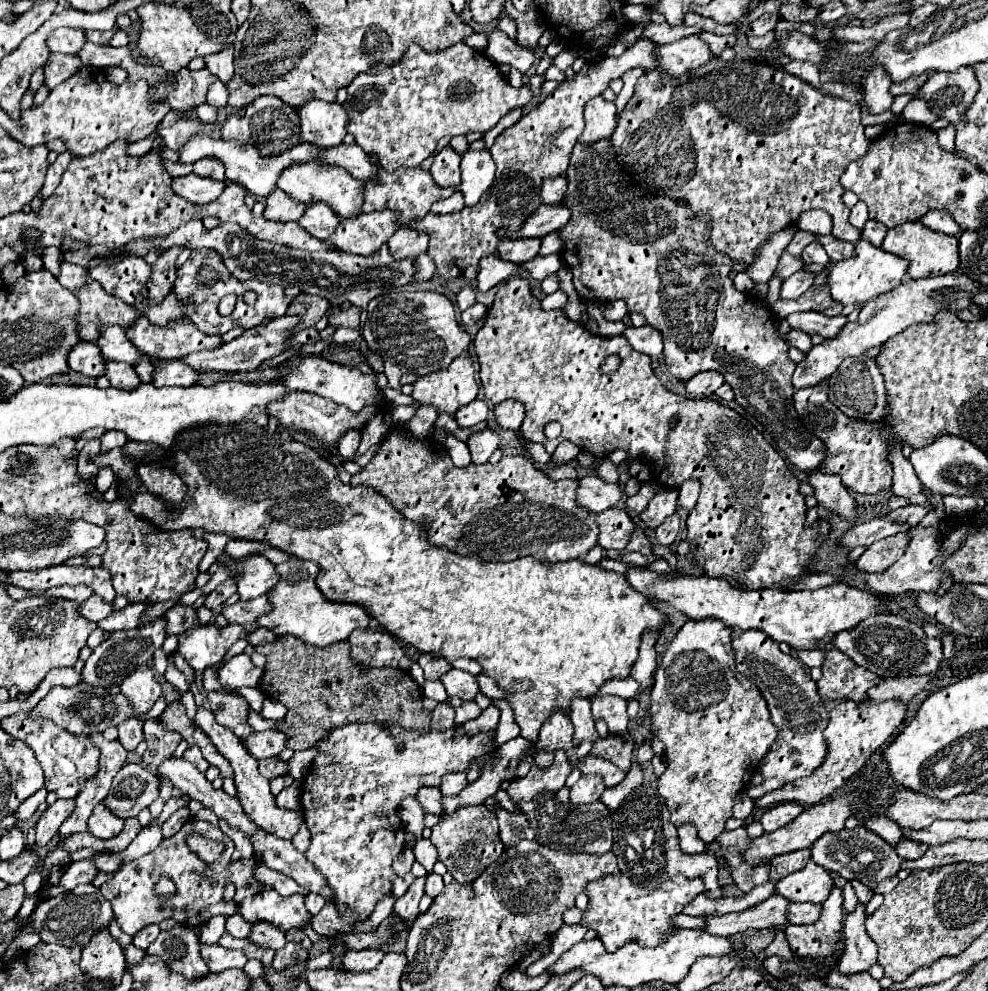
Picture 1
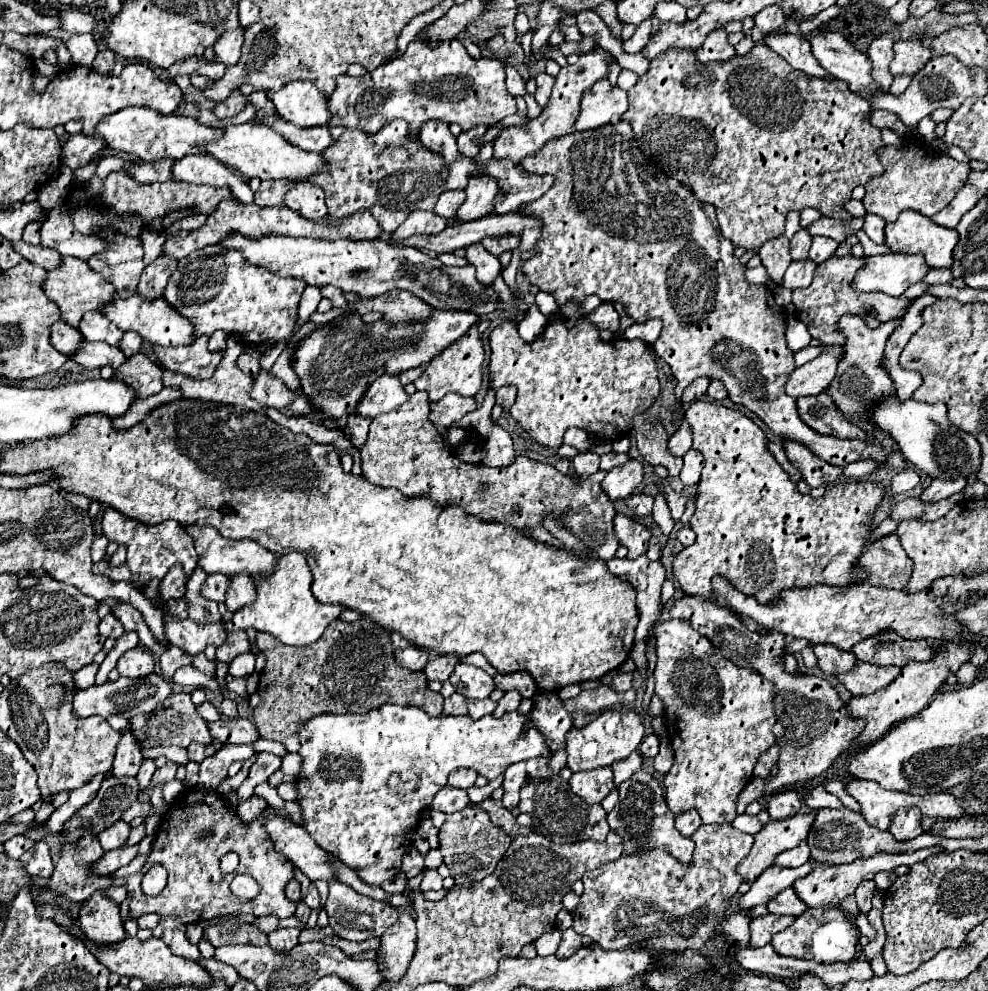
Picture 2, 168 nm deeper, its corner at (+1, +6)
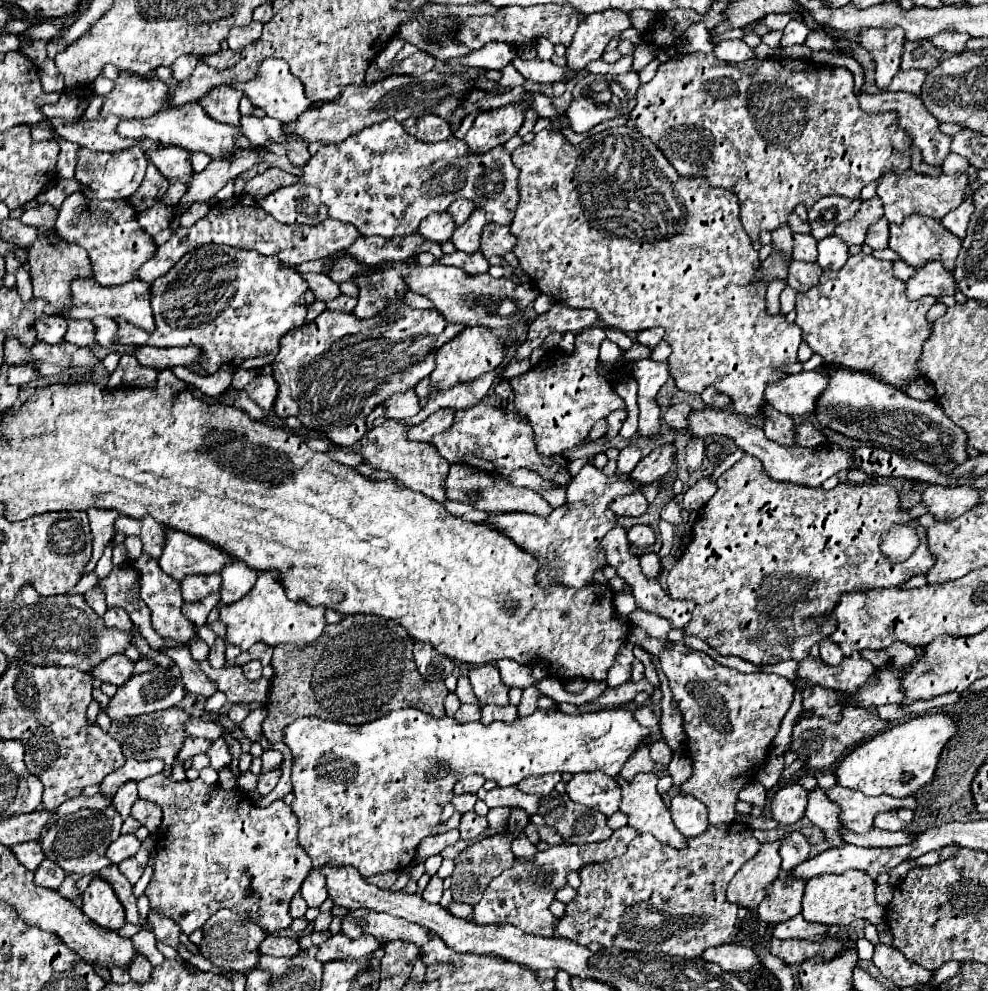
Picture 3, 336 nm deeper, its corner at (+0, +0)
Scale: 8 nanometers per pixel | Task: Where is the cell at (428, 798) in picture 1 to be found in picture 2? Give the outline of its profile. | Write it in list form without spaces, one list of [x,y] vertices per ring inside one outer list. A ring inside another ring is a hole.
[[[443,787],[435,799],[433,799],[433,809],[439,809],[439,811],[445,811],[445,813],[455,813],[455,811],[461,811],[469,805],[469,797],[467,797],[467,791],[465,789],[455,789],[455,787]]]

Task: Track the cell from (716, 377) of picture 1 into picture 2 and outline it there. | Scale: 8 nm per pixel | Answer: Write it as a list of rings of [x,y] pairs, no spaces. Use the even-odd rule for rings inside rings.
[[[695,379],[681,395],[681,405],[689,405],[701,397],[705,397],[705,387],[709,385],[709,379]]]

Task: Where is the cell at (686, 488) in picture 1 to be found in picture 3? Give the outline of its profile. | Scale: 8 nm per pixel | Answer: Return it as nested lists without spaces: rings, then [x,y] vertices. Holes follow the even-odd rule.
[[[692,439],[686,445],[686,463],[688,463],[688,473],[696,473],[702,469],[702,459],[704,459],[704,441],[702,439]]]

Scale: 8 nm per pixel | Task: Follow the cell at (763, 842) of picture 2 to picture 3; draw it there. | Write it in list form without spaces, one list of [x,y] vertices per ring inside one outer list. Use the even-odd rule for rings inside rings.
[[[778,841],[764,843],[760,853],[752,857],[730,881],[726,899],[734,901],[742,907],[758,907],[766,895],[766,885],[778,877],[780,871],[780,855]]]

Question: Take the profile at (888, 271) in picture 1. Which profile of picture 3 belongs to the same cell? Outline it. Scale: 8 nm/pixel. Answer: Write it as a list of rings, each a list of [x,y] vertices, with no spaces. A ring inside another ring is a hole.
[[[930,261],[916,269],[914,277],[906,281],[906,295],[912,299],[920,299],[924,295],[954,295],[956,291],[956,281],[950,271],[942,267],[938,261]]]

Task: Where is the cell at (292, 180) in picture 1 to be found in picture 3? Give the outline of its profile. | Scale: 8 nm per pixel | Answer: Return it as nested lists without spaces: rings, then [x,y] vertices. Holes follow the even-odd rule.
[[[186,103],[180,107],[170,107],[168,111],[156,113],[146,119],[130,119],[130,121],[122,119],[118,125],[118,133],[122,137],[148,137],[154,141],[162,141],[164,145],[182,147],[192,153],[202,151],[210,159],[214,159],[214,157],[220,157],[222,153],[230,153],[230,149],[240,149],[236,141],[240,139],[242,129],[238,129],[238,125],[224,125],[210,119],[198,103]]]

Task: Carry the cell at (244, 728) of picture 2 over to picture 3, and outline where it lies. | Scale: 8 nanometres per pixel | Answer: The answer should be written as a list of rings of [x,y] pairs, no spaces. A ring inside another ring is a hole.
[[[192,717],[186,723],[186,731],[188,731],[190,737],[204,737],[208,741],[216,741],[222,735],[220,725],[216,725],[210,719],[202,719],[202,717]]]

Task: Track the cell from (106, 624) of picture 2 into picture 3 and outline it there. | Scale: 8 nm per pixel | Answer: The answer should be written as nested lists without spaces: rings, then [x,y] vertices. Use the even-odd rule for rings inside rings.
[[[108,609],[104,615],[104,623],[108,629],[118,629],[124,633],[132,633],[132,621],[124,609]]]

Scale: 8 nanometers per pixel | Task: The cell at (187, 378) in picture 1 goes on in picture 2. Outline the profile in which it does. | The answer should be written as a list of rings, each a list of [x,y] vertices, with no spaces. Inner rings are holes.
[[[143,353],[127,357],[125,363],[115,371],[115,379],[125,381],[125,385],[135,391],[137,399],[157,395],[161,391],[161,375],[163,369]]]

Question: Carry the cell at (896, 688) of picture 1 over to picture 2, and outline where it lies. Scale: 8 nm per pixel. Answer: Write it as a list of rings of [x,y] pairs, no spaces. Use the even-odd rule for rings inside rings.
[[[857,661],[853,671],[837,675],[837,679],[847,691],[851,691],[851,695],[861,697],[871,695],[881,687],[887,687],[899,675],[899,671],[901,671],[899,667],[877,667],[871,663]]]

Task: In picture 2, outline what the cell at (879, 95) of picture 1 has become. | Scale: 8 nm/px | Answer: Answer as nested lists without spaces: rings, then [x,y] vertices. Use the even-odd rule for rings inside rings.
[[[881,35],[871,41],[867,55],[873,61],[873,79],[883,89],[889,91],[889,85],[893,81],[893,75],[889,73],[889,63],[893,59],[893,39],[887,35]]]

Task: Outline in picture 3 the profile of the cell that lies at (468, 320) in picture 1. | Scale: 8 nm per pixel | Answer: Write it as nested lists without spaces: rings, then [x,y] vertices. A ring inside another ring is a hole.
[[[402,301],[390,305],[386,315],[402,311],[402,319],[380,327],[380,317],[358,319],[352,313],[324,311],[312,323],[304,323],[300,329],[286,333],[280,341],[278,357],[274,359],[274,379],[280,385],[274,413],[280,417],[296,415],[304,427],[324,433],[332,443],[342,447],[352,447],[366,431],[368,413],[386,401],[394,391],[408,391],[420,379],[434,371],[436,351],[462,333],[462,325],[448,323],[436,309],[408,309]]]

